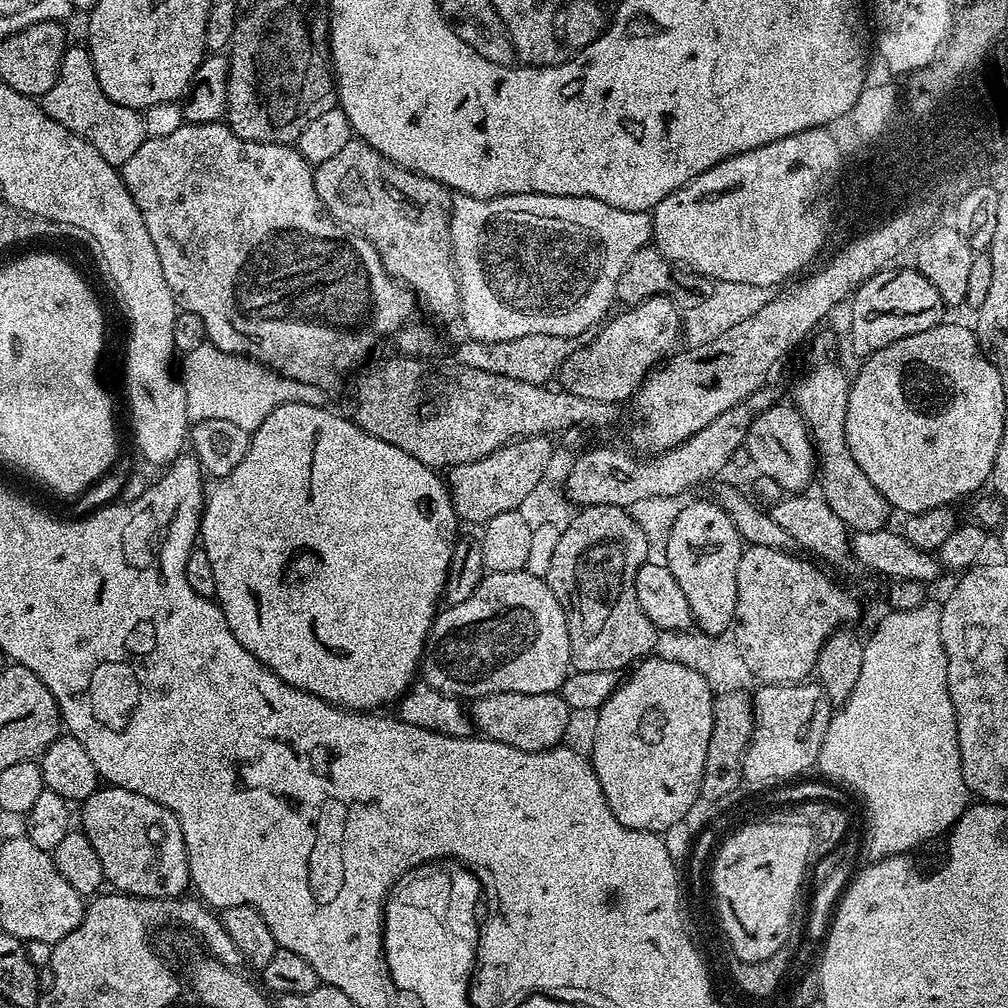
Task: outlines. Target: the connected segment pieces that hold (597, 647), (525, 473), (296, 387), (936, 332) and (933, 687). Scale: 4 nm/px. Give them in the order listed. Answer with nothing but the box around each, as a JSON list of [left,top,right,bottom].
[[546,504,658,672],[446,436,554,526],[182,342,325,433],[846,324,1006,514],[818,602,970,860]]

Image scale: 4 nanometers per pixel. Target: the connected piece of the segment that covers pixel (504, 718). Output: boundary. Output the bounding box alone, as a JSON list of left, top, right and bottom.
[470,692,570,752]

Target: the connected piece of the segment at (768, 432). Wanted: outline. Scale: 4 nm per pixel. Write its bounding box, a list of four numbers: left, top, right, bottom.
[746,402,818,494]

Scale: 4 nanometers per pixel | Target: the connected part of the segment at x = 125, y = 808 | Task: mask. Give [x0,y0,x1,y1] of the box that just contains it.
[78,786,192,900]

